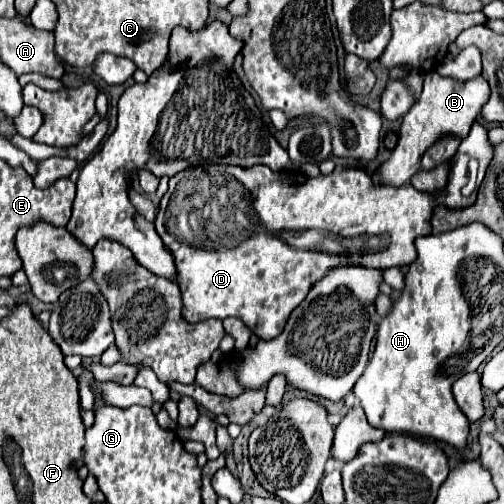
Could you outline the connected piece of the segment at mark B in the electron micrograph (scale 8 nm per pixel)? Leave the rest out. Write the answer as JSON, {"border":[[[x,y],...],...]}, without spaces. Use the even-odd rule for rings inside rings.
{"border":[[[437,72],[427,74],[419,100],[403,116],[399,142],[391,152],[391,158],[381,166],[379,172],[373,174],[373,180],[377,184],[387,184],[387,186],[407,184],[409,178],[421,168],[421,156],[425,154],[425,150],[435,140],[441,140],[445,136],[465,138],[465,134],[469,134],[471,124],[477,120],[487,100],[489,100],[489,84],[481,76],[461,82],[461,80],[439,76]]]}

